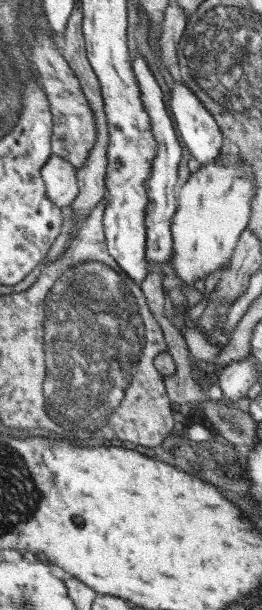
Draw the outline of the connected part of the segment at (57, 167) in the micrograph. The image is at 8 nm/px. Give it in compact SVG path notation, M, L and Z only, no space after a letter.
M56 154L41 169L47 194L58 206L71 206L81 193L77 170L76 166Z

